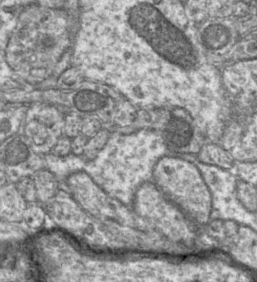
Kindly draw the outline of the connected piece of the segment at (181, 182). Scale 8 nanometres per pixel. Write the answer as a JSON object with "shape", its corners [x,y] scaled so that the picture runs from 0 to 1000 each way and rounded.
{"shape":[[[630,557],[599,592],[591,642],[759,787],[798,798],[817,784],[821,684],[751,578],[685,557]]]}

